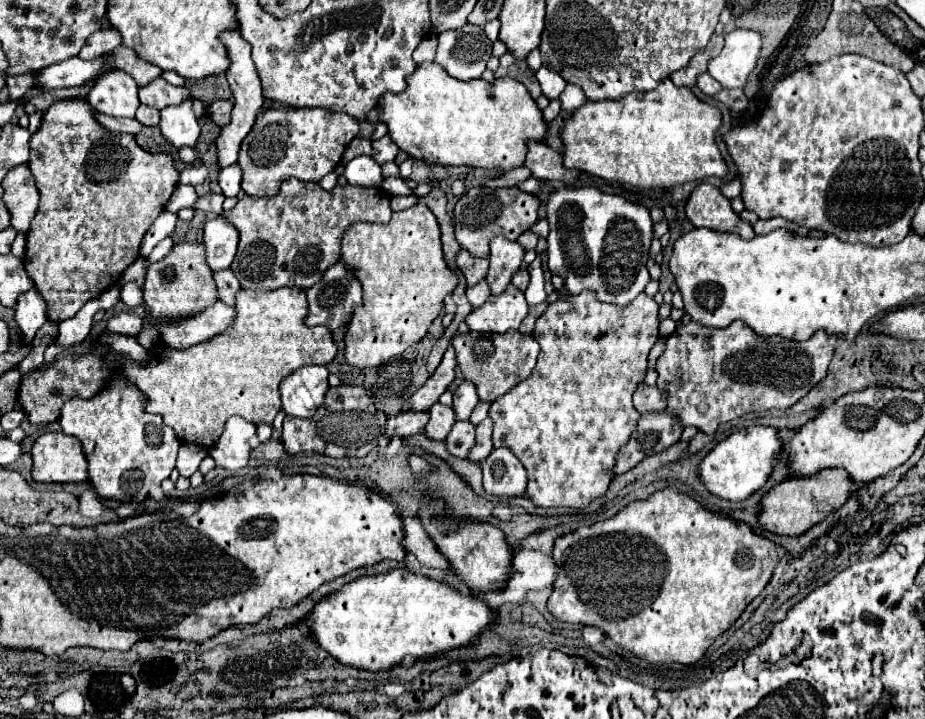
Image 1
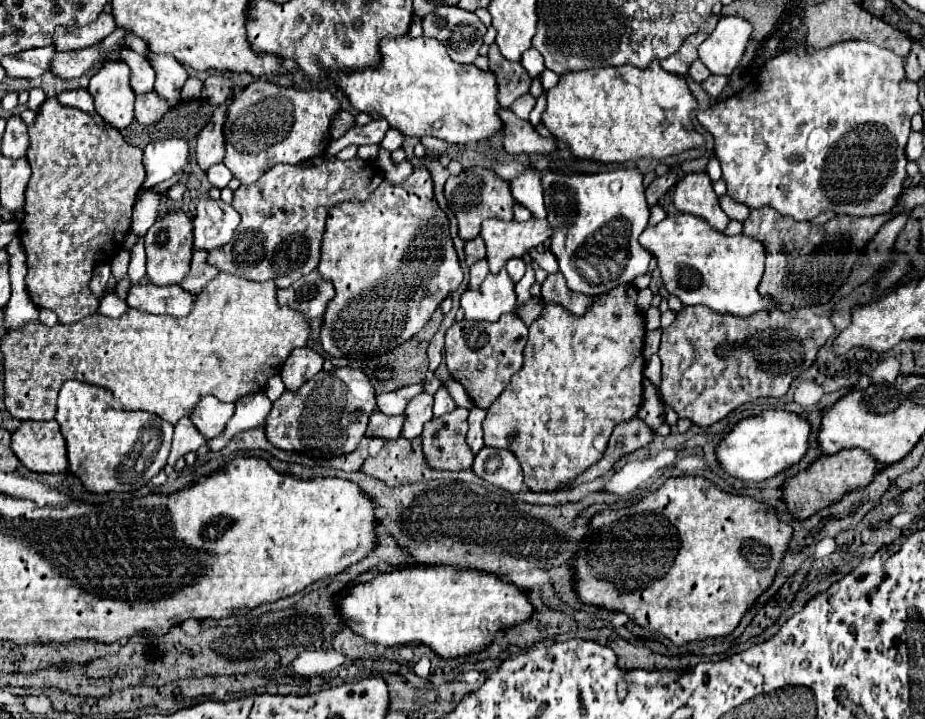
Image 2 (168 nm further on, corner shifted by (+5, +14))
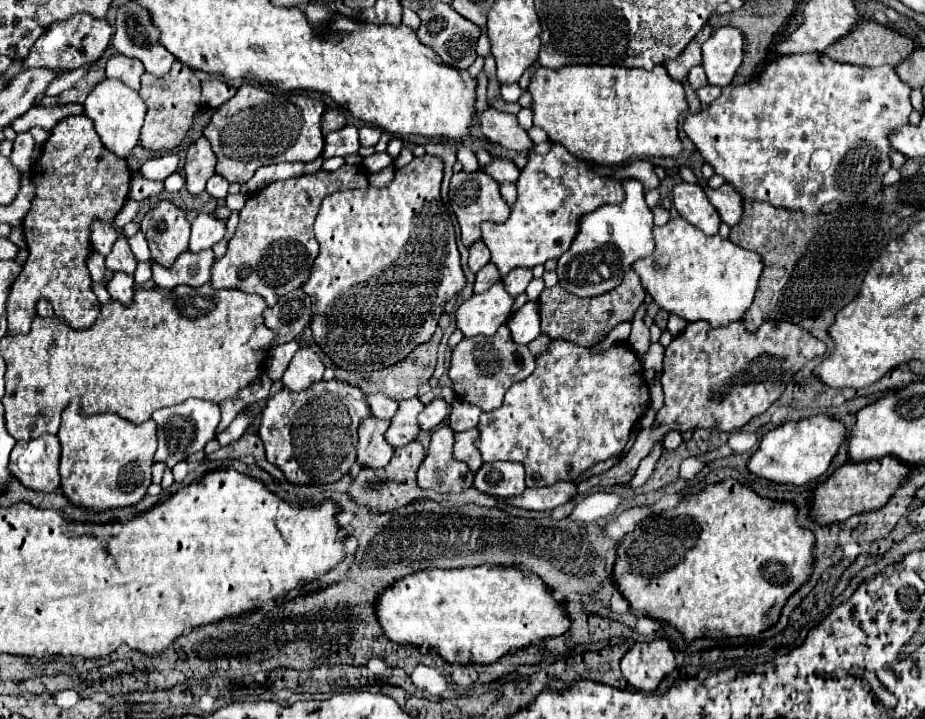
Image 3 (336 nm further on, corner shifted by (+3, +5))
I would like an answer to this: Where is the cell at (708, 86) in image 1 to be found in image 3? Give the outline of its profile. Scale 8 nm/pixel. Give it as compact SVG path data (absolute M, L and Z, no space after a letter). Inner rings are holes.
M696 65L696 67L692 67L692 69L690 69L690 73L688 73L688 81L690 81L692 89L704 87L704 85L708 83L708 79L706 79L706 73L704 73L702 65Z

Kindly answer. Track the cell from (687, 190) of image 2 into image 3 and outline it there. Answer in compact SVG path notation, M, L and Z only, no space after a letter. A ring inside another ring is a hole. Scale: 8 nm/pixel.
M678 183L672 189L672 203L680 217L684 217L688 223L698 227L706 235L716 235L720 227L720 215L714 209L714 205L708 201L706 193L698 185L690 183Z

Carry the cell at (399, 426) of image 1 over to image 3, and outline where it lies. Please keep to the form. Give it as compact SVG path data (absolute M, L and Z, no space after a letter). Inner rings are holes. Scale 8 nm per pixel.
M376 417L364 419L358 427L358 463L370 469L382 469L394 455L394 449L386 443L384 433L390 421L380 421Z

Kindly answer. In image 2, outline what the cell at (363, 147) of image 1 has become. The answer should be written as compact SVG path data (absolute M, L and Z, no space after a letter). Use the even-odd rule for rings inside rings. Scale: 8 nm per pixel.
M340 110L336 116L334 116L334 120L332 120L332 128L330 128L330 134L332 134L332 138L342 138L350 128L354 128L356 124L354 124L354 116L350 114L350 112L344 112L344 110Z

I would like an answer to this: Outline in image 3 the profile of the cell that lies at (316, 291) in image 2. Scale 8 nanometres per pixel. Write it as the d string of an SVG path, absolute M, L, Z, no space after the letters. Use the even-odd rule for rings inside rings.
M296 289L284 295L280 303L264 311L264 325L270 331L276 331L276 339L272 341L272 347L268 347L268 351L272 351L280 343L288 343L296 339L302 333L302 329L312 319L310 305L312 305L312 299L302 289Z

